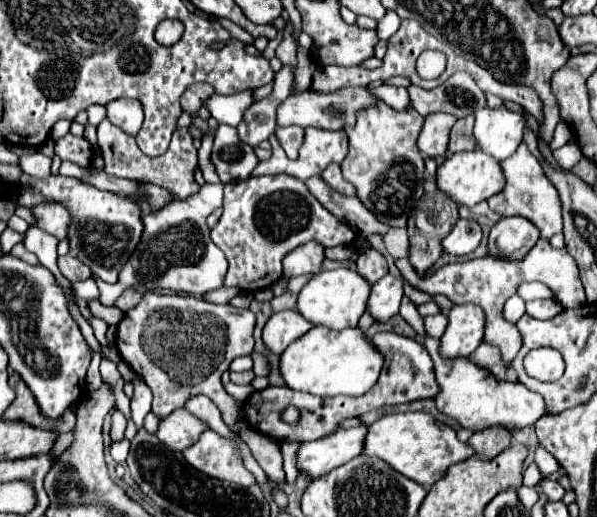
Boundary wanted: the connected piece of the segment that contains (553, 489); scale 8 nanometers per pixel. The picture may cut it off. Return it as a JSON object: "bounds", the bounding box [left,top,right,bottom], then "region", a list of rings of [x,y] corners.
{"bounds":[536,480,564,500],"region":[[[540,480],[536,484],[536,488],[542,490],[546,494],[546,498],[550,498],[550,500],[560,500],[564,496],[564,488],[556,480]]]}

